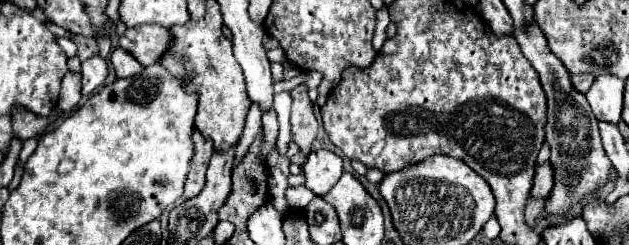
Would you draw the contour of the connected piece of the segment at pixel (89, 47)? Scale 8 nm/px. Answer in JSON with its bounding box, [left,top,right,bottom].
[71,33,99,61]

